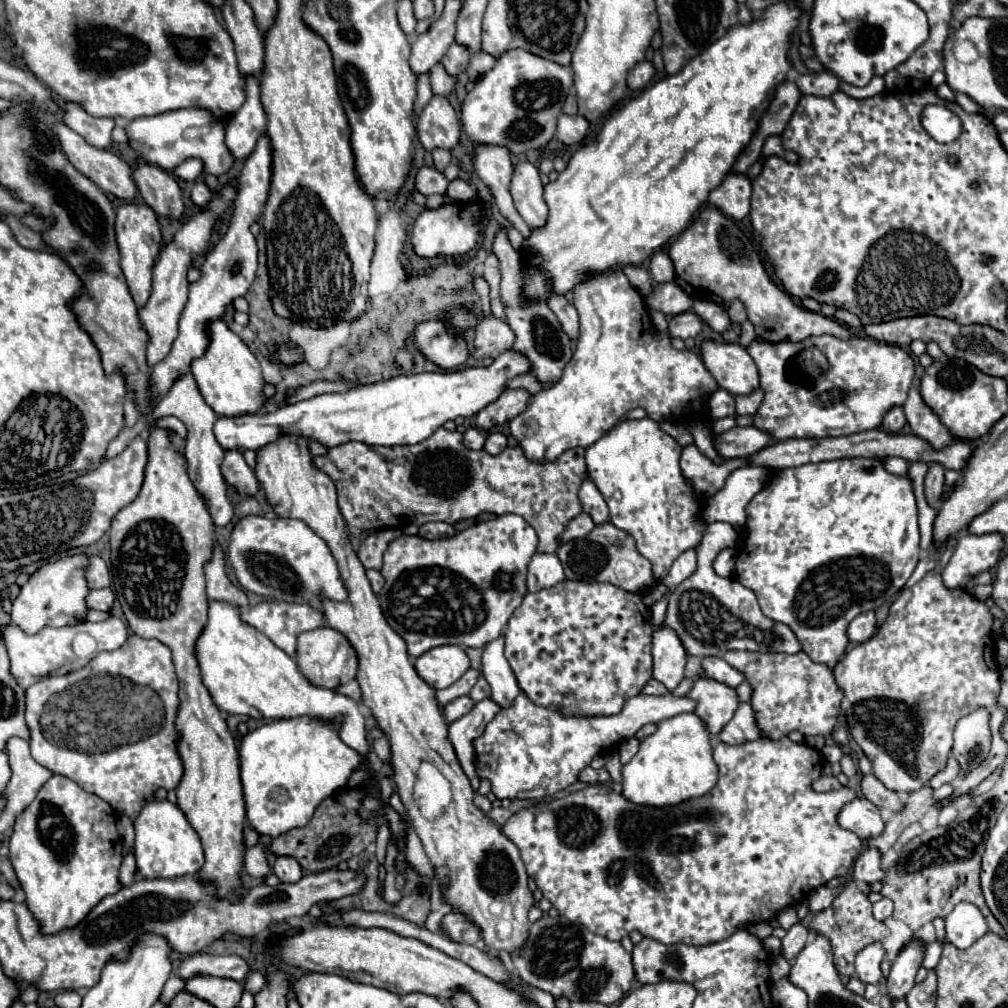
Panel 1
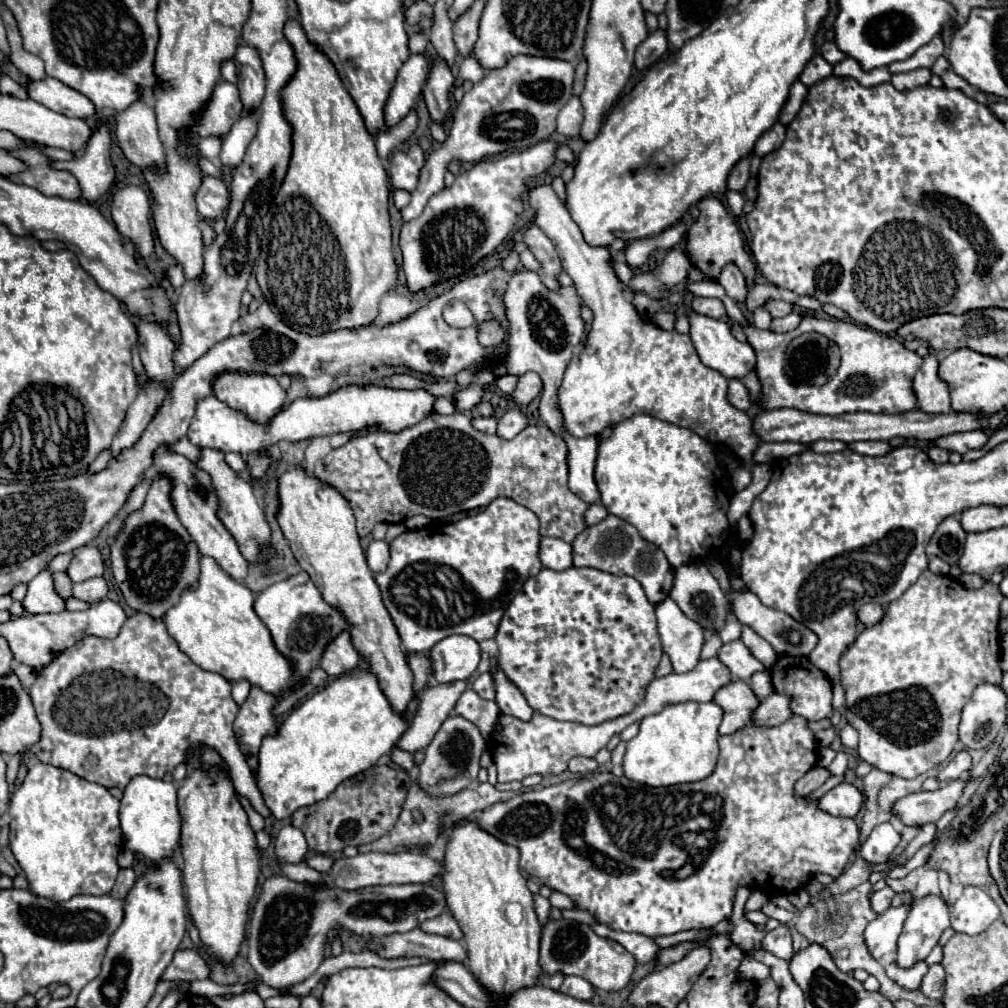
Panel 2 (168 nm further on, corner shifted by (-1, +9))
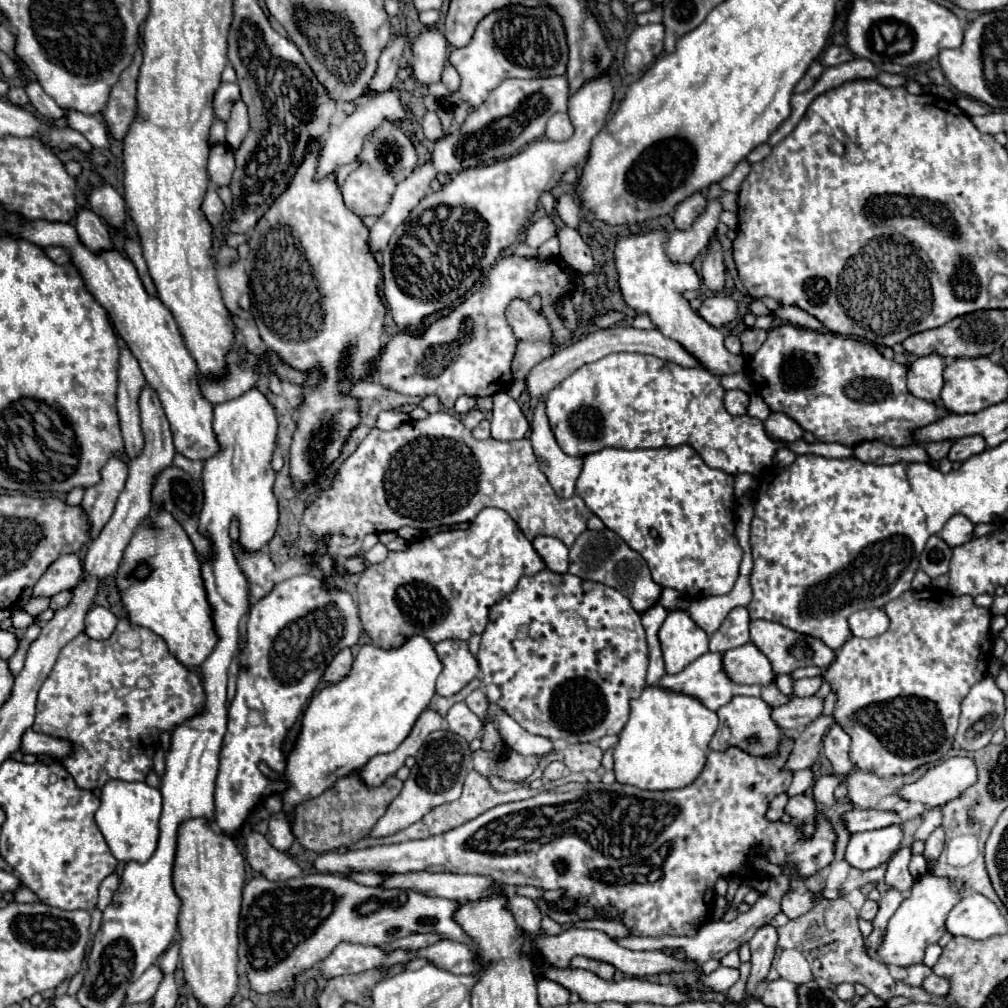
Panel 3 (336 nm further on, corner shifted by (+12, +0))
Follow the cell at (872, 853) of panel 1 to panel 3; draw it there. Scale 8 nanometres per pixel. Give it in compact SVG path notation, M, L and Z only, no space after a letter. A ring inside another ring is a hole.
M902 825L854 833L846 847L846 861L856 869L874 869L890 861L890 857L900 849L902 837Z

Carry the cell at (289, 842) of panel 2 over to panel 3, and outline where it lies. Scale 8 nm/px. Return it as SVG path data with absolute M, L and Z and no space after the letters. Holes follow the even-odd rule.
M270 795L264 801L264 807L268 809L268 833L266 839L272 847L278 851L288 851L290 845L294 843L294 833L292 833L292 823L288 811L282 807L282 797L280 795Z

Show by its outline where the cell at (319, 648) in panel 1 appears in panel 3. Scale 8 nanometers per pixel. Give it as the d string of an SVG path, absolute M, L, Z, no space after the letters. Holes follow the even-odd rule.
M342 649L342 651L332 659L332 663L328 665L328 669L326 669L326 673L324 673L324 681L328 681L328 683L342 681L342 679L350 673L352 661L354 661L354 657L352 657L350 649Z

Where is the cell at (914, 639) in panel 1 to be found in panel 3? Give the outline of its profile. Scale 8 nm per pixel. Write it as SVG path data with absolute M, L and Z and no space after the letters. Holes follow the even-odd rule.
M942 589L906 591L886 605L886 613L890 617L886 633L872 639L850 637L824 673L824 681L838 693L834 709L836 723L852 737L852 761L878 777L910 773L920 765L942 759L952 749L960 703L970 687L988 673L992 653L990 609L976 607L968 595L956 599Z

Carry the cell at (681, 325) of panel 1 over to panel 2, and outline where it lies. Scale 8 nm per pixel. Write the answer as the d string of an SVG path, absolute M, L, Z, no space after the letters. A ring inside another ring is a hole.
M695 298L691 302L691 310L693 312L701 312L703 316L709 316L709 318L725 316L725 306L717 298Z

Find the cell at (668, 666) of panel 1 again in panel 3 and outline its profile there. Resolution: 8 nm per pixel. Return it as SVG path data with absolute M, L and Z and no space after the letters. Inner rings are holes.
M670 611L658 637L662 643L666 673L680 673L694 659L708 653L708 635L686 611Z

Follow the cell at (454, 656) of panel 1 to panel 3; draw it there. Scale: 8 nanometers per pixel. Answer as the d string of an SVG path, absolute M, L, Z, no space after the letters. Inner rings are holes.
M448 639L436 643L436 653L444 663L444 671L438 677L436 693L442 697L456 695L474 677L478 677L480 667L476 657L470 653L468 643L460 639Z

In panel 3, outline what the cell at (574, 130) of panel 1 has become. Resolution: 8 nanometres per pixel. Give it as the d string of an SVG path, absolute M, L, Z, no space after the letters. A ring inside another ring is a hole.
M554 113L550 119L548 119L548 125L546 125L546 137L550 141L566 141L570 139L574 133L574 127L570 123L570 117L568 113Z

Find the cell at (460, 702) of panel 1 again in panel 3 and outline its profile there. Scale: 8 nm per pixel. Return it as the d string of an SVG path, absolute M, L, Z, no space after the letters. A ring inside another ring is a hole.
M456 703L446 715L446 725L452 733L464 737L468 743L480 735L482 721L466 707L466 703Z

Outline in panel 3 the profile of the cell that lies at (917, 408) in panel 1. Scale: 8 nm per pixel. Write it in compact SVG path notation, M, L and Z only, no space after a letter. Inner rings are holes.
M936 353L912 361L908 367L910 393L926 401L940 403L940 389L944 385L942 371L944 371L944 359Z

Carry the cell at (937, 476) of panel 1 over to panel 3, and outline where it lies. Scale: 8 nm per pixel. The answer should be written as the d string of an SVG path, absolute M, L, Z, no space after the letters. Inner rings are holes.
M946 439L946 441L934 441L934 443L926 445L926 451L928 451L928 455L930 455L932 461L940 461L940 459L944 459L948 455L952 443L954 441L950 441L950 439Z

